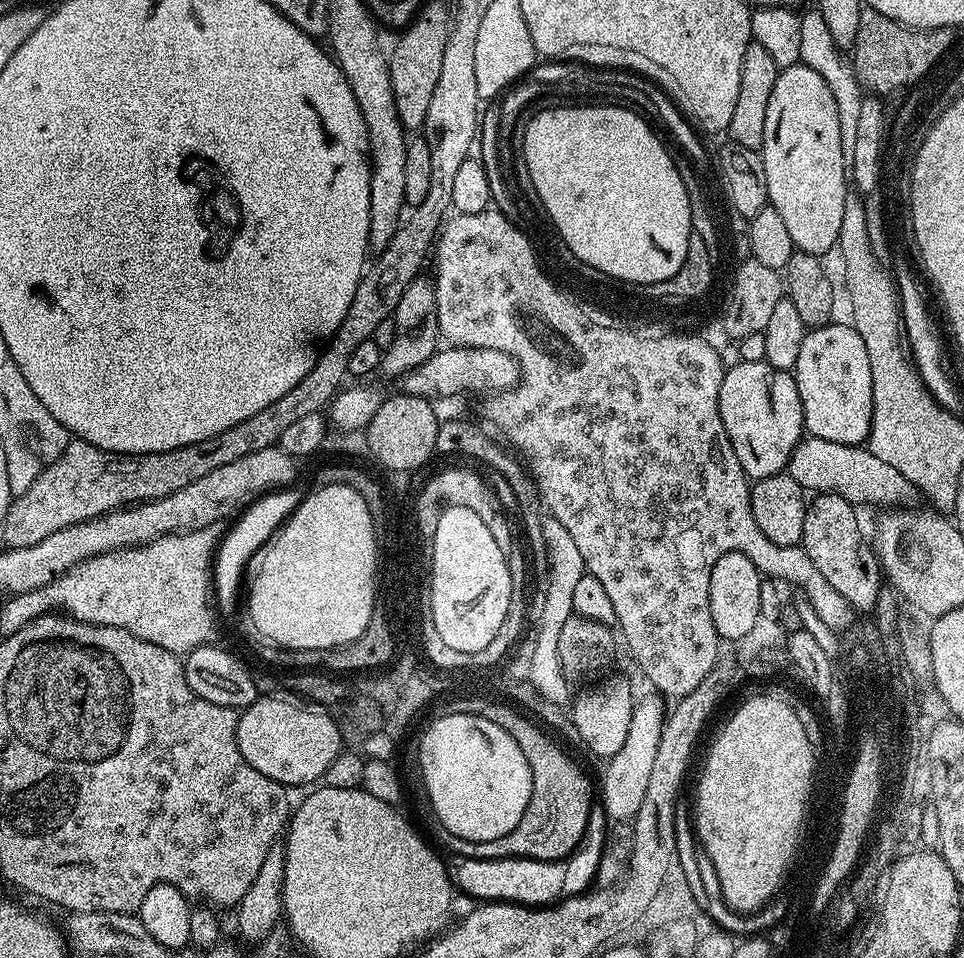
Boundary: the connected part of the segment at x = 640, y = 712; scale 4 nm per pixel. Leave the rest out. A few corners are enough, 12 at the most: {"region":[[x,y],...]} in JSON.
{"region":[[665,701],[632,706],[622,750],[607,757],[602,805],[616,822],[642,806]]}

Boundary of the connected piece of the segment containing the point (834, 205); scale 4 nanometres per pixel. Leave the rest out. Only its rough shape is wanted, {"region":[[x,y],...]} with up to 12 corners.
{"region":[[777,75],[762,155],[793,249],[840,243],[850,176],[834,97]]}

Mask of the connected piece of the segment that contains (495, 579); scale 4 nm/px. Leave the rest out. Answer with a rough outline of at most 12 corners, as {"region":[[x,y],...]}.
{"region":[[466,506],[438,518],[436,628],[484,648],[514,589],[509,557]]}

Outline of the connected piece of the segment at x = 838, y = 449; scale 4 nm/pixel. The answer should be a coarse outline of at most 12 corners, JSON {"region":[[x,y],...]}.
{"region":[[805,435],[787,474],[805,493],[891,510],[916,488],[866,446]]}

